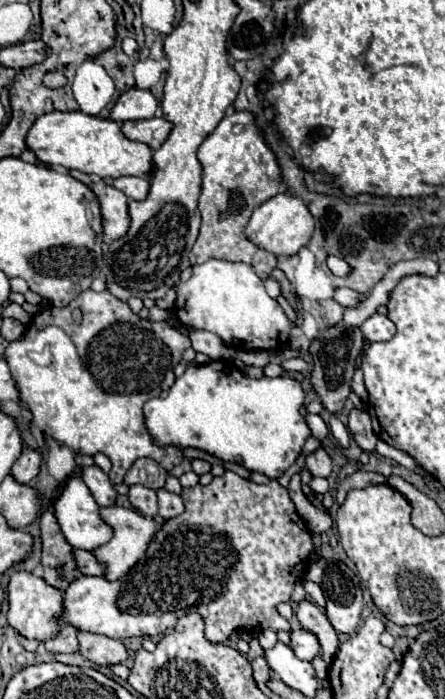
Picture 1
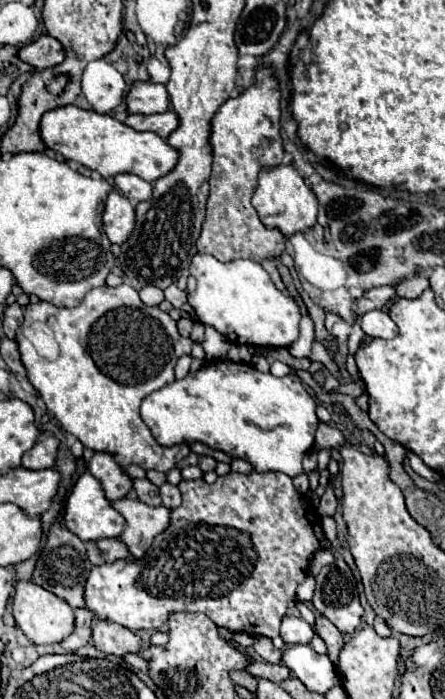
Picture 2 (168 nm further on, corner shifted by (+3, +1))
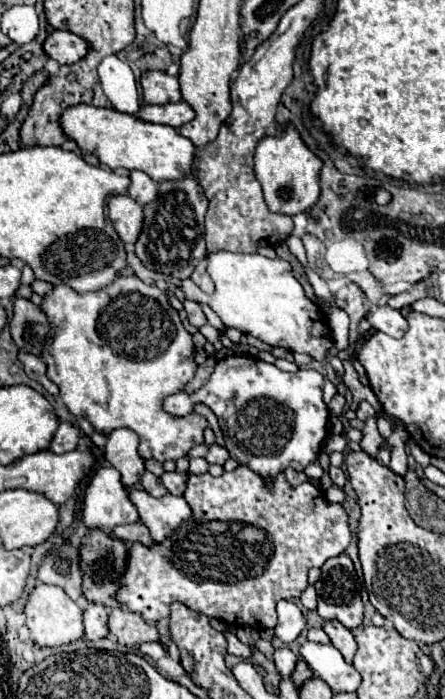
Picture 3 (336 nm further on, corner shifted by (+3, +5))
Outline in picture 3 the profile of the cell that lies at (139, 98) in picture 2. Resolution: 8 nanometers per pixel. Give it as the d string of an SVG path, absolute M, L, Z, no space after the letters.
M145 71L141 75L143 103L149 105L167 105L181 101L181 91L177 77L169 77L163 71Z

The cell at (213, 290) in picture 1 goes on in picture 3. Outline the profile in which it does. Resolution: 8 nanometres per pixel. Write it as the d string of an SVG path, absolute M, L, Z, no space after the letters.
M215 251L207 255L207 273L215 283L211 295L203 293L191 279L183 281L185 297L207 303L223 321L225 327L249 333L273 347L307 353L317 361L325 359L327 349L333 345L329 329L317 305L303 293L301 283L291 275L291 265L283 259L267 259L259 253L229 253Z

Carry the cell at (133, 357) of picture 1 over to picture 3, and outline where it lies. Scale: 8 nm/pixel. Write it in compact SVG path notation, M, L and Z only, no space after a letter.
M121 277L99 291L77 295L73 289L53 287L39 305L51 325L51 341L43 351L47 365L45 375L59 387L59 397L75 417L85 417L97 433L109 435L119 427L127 427L139 437L139 455L143 459L157 459L159 463L177 461L195 445L203 443L203 429L207 419L193 413L183 419L173 419L161 409L161 397L185 387L197 365L191 361L193 339L181 325L177 311L171 307L167 293L155 285L147 285L137 277Z

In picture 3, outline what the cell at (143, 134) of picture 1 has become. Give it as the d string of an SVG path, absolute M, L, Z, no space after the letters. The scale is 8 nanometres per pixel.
M185 101L169 103L169 105L143 105L137 117L147 123L161 123L177 129L193 119L193 109Z

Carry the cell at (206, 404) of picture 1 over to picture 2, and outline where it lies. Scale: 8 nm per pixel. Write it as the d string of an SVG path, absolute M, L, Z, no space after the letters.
M225 359L213 361L195 373L191 371L187 377L173 381L171 385L165 385L163 389L145 397L141 403L141 417L161 445L191 445L195 441L201 441L209 447L221 449L229 457L245 459L253 465L255 471L281 471L289 477L297 477L303 473L303 455L311 451L315 443L315 429L319 423L315 405L315 399L307 393L299 377L275 377L271 373L257 371L249 363L235 363Z

